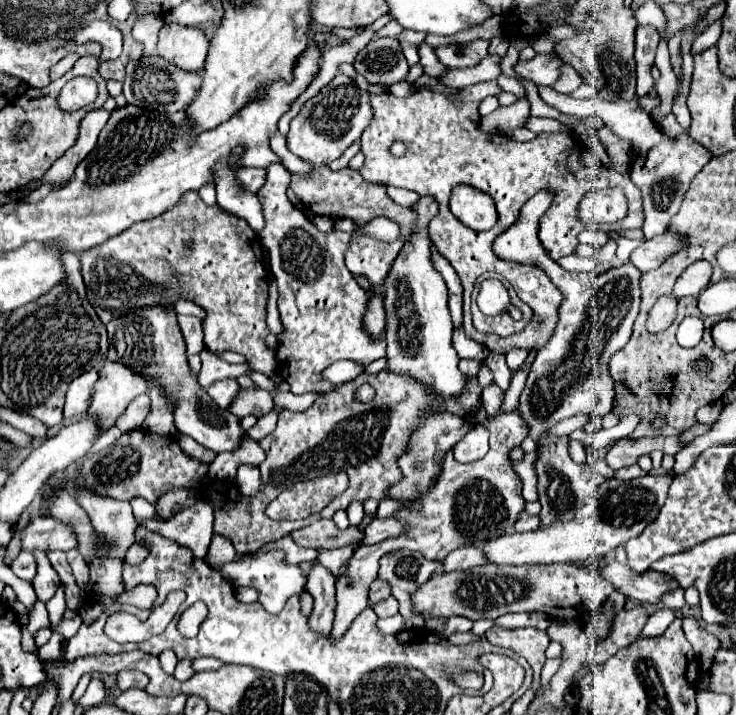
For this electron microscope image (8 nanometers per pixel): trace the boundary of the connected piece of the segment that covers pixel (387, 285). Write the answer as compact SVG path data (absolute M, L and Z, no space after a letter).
M432 196L420 198L414 206L418 212L416 236L404 246L384 282L386 308L386 338L388 338L388 368L404 372L416 380L430 384L442 396L460 394L464 388L464 374L458 370L458 354L452 348L452 318L448 310L448 290L442 276L430 264L428 222L438 214L438 204Z

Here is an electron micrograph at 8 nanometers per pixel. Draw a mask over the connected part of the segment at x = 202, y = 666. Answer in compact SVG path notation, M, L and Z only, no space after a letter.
M196 658L194 660L194 670L200 672L200 670L214 670L214 668L220 668L222 662L220 660L214 660L214 658Z

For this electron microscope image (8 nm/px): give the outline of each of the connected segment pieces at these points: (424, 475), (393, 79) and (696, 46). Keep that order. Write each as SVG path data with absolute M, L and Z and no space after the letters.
M434 414L434 416L428 416L422 420L422 426L414 432L412 440L410 440L410 450L406 454L402 454L398 458L398 466L402 468L402 474L404 474L404 480L398 482L390 492L388 496L392 498L400 498L400 500L408 500L408 498L416 498L416 492L420 490L426 490L432 486L436 474L440 472L440 462L442 462L442 456L446 454L446 450L450 450L456 442L460 442L466 432L469 431L471 425L460 416L452 416L452 414Z
M374 38L356 56L354 68L370 84L392 86L404 82L408 76L408 62L402 54L400 42L396 38Z
M720 20L718 22L714 22L708 30L704 30L696 40L694 40L694 44L692 44L692 48L690 48L690 52L692 52L692 56L696 56L696 54L700 54L700 52L704 52L704 50L708 50L710 46L714 46L716 44L716 40L720 38Z

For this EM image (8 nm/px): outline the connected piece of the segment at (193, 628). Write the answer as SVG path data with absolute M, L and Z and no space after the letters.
M196 602L192 604L188 610L184 610L180 614L180 620L178 620L178 630L180 634L184 634L186 638L190 636L196 636L198 634L198 626L200 622L206 618L206 606L204 602Z

